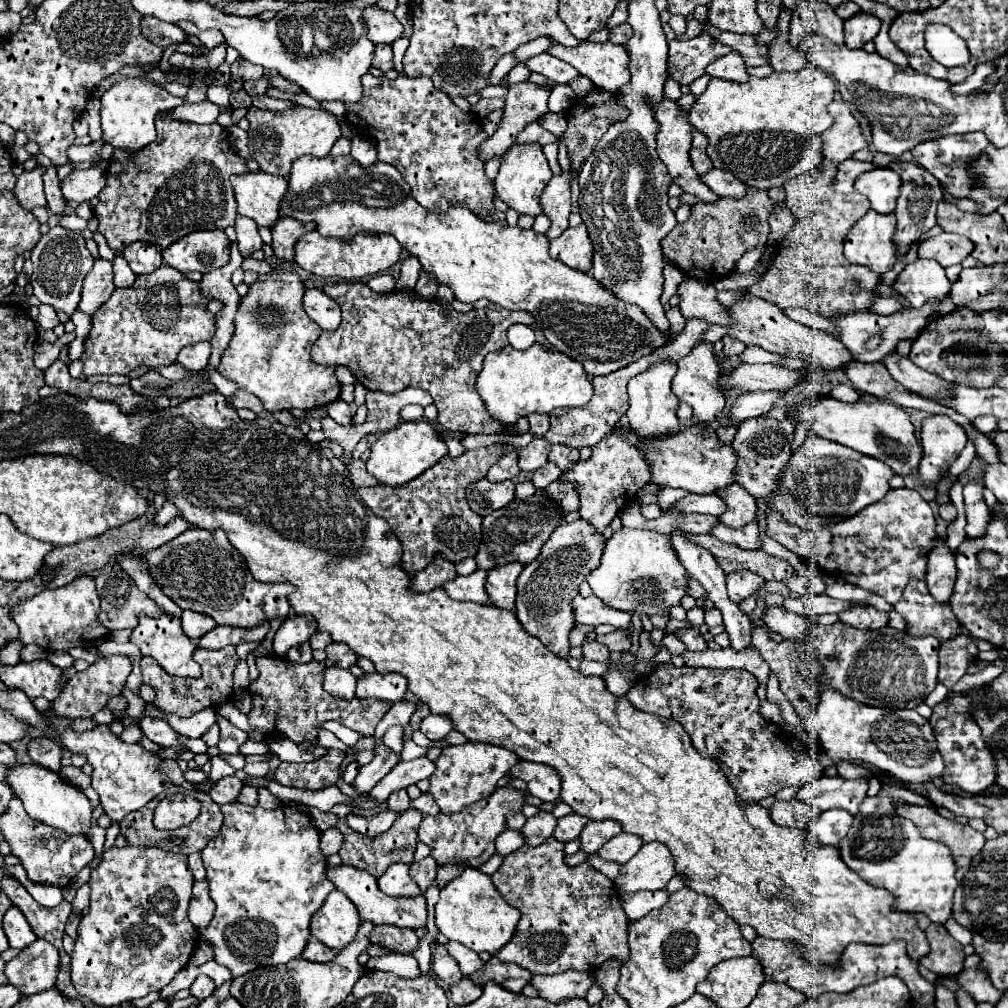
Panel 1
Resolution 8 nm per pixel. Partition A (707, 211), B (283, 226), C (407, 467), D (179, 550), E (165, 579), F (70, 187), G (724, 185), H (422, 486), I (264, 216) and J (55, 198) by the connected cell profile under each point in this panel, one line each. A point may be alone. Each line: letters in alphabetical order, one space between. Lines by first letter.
A
B
C
D E
F
G
H
I
J

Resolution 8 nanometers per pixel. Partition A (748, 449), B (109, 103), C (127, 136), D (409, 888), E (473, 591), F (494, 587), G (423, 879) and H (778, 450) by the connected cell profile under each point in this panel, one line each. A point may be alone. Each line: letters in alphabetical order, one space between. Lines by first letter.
A H
B C
D
E
F
G

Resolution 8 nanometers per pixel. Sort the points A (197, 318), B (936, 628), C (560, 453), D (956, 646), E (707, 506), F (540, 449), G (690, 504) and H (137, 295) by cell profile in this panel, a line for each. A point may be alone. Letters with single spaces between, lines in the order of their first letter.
A H
B
C
D
E G
F

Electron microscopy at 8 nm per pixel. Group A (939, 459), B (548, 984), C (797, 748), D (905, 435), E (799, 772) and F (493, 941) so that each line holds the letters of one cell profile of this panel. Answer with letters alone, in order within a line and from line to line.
A
B
C E
D
F

